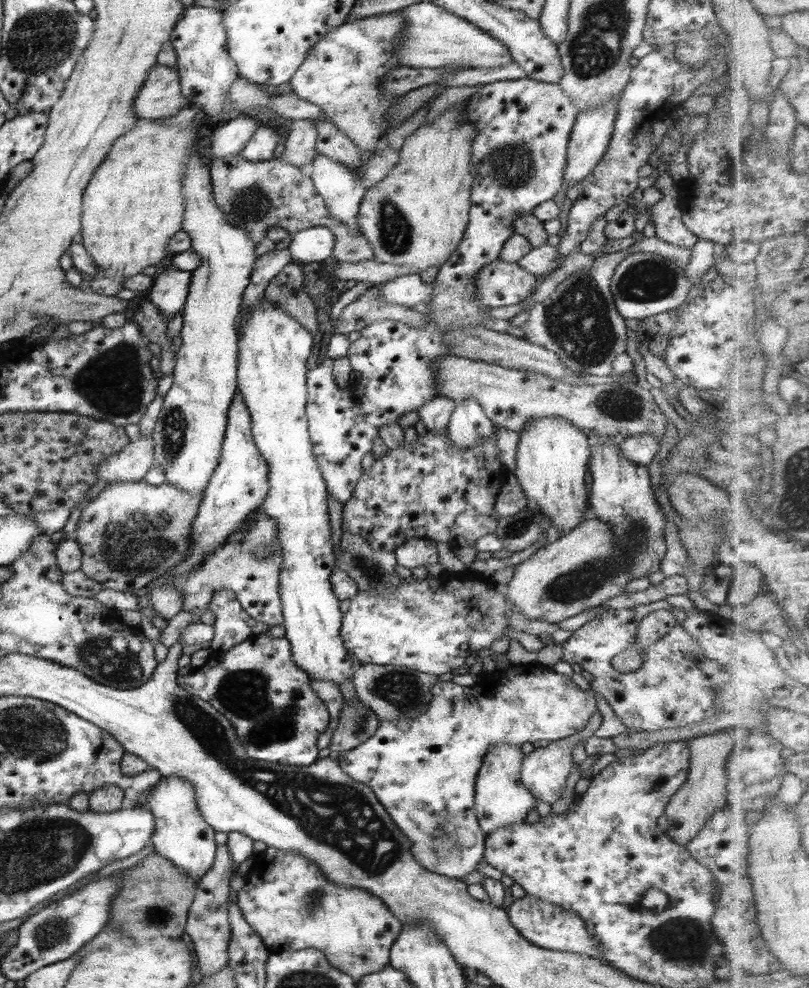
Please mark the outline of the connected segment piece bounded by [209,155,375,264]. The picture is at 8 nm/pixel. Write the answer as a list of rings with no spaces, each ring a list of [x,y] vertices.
[[[241,155],[214,159],[209,168],[211,196],[216,207],[234,226],[246,230],[252,242],[258,245],[268,234],[268,228],[283,228],[290,233],[314,226],[326,226],[332,230],[334,243],[333,262],[364,262],[374,260],[375,253],[363,234],[348,228],[329,214],[320,194],[317,194],[308,172],[301,171],[284,161],[271,159],[261,162],[245,160]]]

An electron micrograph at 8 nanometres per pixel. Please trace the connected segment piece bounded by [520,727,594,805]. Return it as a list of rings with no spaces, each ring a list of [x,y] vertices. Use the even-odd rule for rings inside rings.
[[[584,727],[580,732],[562,738],[562,740],[552,741],[546,748],[536,748],[530,754],[523,757],[520,769],[520,780],[522,784],[534,795],[549,804],[553,804],[559,799],[566,786],[566,780],[572,769],[576,766],[572,759],[572,748],[575,744],[586,742],[587,738],[594,736],[594,730]]]

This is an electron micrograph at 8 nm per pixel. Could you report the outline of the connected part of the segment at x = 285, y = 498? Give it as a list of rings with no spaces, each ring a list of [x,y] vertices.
[[[266,296],[264,298],[260,298],[260,302],[250,310],[250,314],[248,316],[242,316],[242,318],[237,319],[237,328],[238,328],[238,366],[237,366],[237,385],[238,391],[242,394],[242,398],[244,398],[245,406],[249,411],[252,420],[252,436],[254,438],[254,442],[260,450],[260,454],[262,454],[262,458],[266,460],[268,464],[268,486],[269,491],[268,495],[266,495],[266,499],[262,501],[262,513],[267,514],[272,520],[274,520],[276,524],[276,534],[278,534],[278,544],[280,545],[280,550],[282,554],[282,568],[280,569],[280,578],[279,578],[279,592],[280,598],[282,602],[282,611],[283,611],[283,624],[286,634],[286,640],[289,641],[292,650],[292,659],[294,659],[294,663],[299,666],[301,670],[304,670],[308,677],[311,680],[324,680],[325,682],[334,682],[336,686],[340,686],[340,684],[348,677],[352,677],[356,667],[357,667],[357,659],[352,658],[350,654],[346,651],[346,648],[343,646],[341,637],[340,637],[340,629],[343,618],[343,613],[339,610],[339,602],[340,599],[334,594],[332,590],[332,585],[330,582],[330,575],[332,574],[335,567],[335,556],[333,552],[333,541],[330,536],[332,536],[332,528],[330,527],[330,516],[328,515],[328,492],[326,492],[326,481],[324,481],[324,477],[322,476],[322,471],[318,466],[318,461],[316,461],[316,455],[313,453],[313,444],[310,438],[309,430],[308,430],[308,420],[306,418],[306,406],[307,406],[307,372],[308,372],[308,364],[306,360],[308,360],[308,356],[310,356],[310,350],[312,350],[312,346],[314,346],[312,339],[314,335],[308,330],[308,328],[304,328],[300,322],[294,320],[292,316],[288,316],[282,308],[278,308],[278,306],[274,306]]]

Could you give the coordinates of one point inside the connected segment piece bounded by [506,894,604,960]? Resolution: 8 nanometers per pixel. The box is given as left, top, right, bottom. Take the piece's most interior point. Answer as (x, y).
(549, 926)

